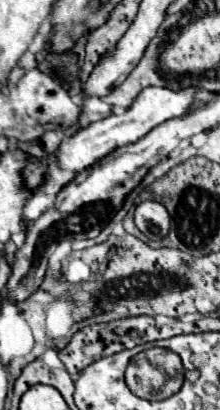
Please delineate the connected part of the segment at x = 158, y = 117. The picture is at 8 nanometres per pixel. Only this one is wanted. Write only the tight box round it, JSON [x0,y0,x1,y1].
[23,86,197,190]

